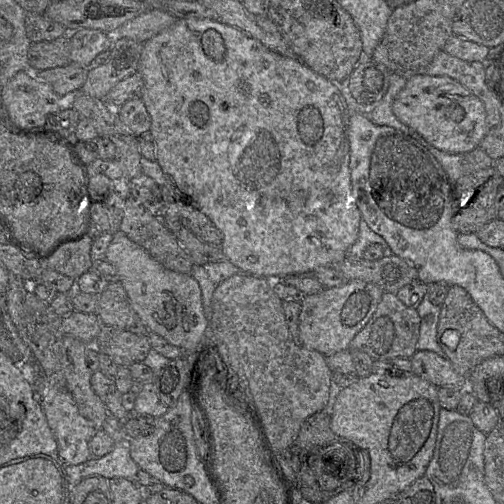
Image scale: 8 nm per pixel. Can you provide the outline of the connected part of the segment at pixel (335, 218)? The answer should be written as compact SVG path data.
M196 18L177 19L173 25L161 31L151 39L145 41L143 43L143 49L139 60L138 72L141 74L144 80L144 87L140 98L144 102L144 105L151 118L150 131L155 141L156 161L159 163L166 181L170 183L175 190L176 199L178 201L178 212L180 203L189 203L203 212L222 233L222 243L220 247L226 260L238 267L243 273L263 277L271 281L281 280L286 276L294 274L312 273L320 266L335 266L344 260L347 254L349 254L350 248L359 236L361 212L353 196L351 172L349 168L350 145L348 140L348 125L350 113L342 92L334 83L314 72L299 58L289 58L273 52L265 47L260 41L236 27L229 26L217 20Z

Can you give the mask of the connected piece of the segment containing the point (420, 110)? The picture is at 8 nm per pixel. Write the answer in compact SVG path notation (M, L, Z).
M413 74L393 102L392 111L399 121L419 133L435 148L464 155L480 146L486 134L483 103L456 80L447 76Z

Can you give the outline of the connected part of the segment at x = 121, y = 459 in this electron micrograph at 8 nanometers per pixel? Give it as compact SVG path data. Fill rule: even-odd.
M118 439L106 455L90 457L80 465L65 466L68 491L71 486L89 476L134 479L139 469L130 456L129 439Z

